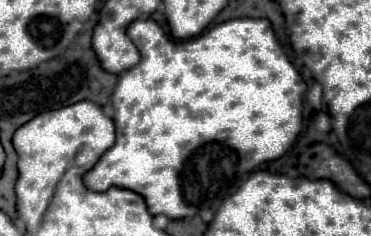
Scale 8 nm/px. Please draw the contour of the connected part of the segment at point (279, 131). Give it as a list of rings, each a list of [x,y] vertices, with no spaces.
[[[136,19],[130,27],[128,27],[128,37],[132,39],[132,43],[138,47],[142,59],[138,65],[134,65],[132,69],[124,71],[120,75],[118,85],[114,87],[112,93],[112,105],[114,105],[114,123],[116,123],[116,143],[114,147],[110,147],[102,159],[96,163],[96,167],[86,173],[84,183],[88,189],[92,191],[106,191],[110,187],[122,187],[122,189],[132,189],[136,193],[140,193],[152,215],[166,215],[170,219],[182,219],[182,217],[194,217],[198,215],[200,209],[218,209],[220,203],[238,191],[238,187],[244,181],[244,167],[246,167],[246,179],[248,175],[266,161],[274,161],[278,157],[282,157],[286,153],[286,149],[291,147],[296,141],[302,130],[302,95],[306,91],[306,83],[300,77],[300,73],[294,69],[294,65],[288,61],[286,53],[282,51],[274,29],[270,25],[268,19],[230,19],[224,21],[220,25],[214,25],[212,29],[204,31],[202,35],[194,37],[194,39],[186,39],[186,41],[178,41],[178,39],[170,39],[162,27],[152,21],[152,19]]]

